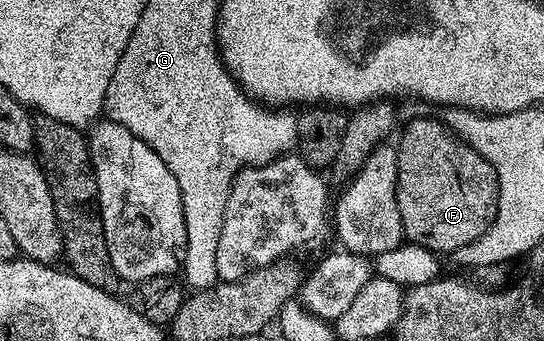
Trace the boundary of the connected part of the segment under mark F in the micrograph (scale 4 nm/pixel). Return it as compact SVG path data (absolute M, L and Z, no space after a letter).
M441 117L414 118L406 127L404 126L401 127L401 130L403 129L402 139L396 142L396 149L398 151L398 207L402 216L405 237L416 242L425 243L435 252L443 252L442 250L452 252L457 246L472 244L472 240L484 236L491 224L496 220L496 212L498 211L498 177L492 168L492 164L479 150L470 146L460 135L455 134Z

